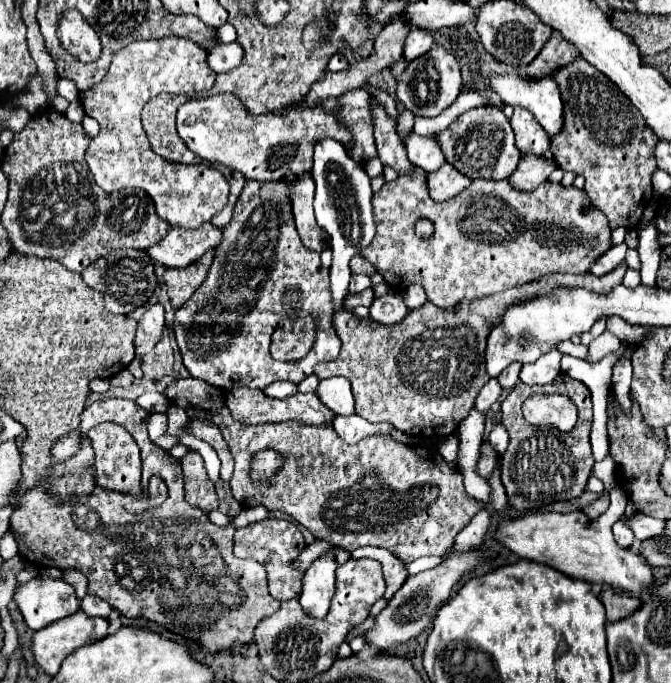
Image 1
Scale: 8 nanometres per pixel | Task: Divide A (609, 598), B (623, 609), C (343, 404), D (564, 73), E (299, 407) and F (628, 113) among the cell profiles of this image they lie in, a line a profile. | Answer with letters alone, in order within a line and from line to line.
A B
C
D F
E

